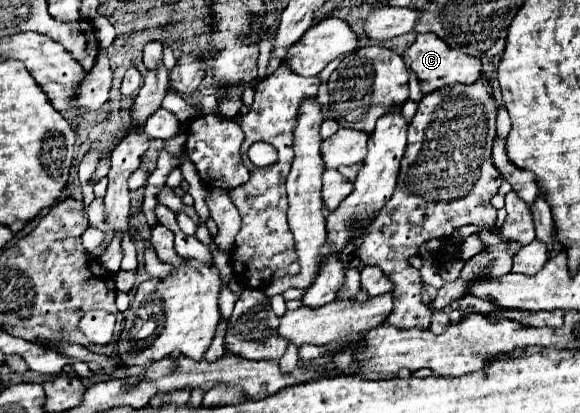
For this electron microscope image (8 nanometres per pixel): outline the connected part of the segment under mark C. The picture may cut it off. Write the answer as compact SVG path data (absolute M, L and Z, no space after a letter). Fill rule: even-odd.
M420 33L416 37L416 41L404 51L404 63L406 67L416 75L416 79L420 81L420 89L424 95L452 85L452 83L474 83L480 73L482 73L482 63L476 57L468 57L456 49L450 49L442 39L438 39L432 33Z

